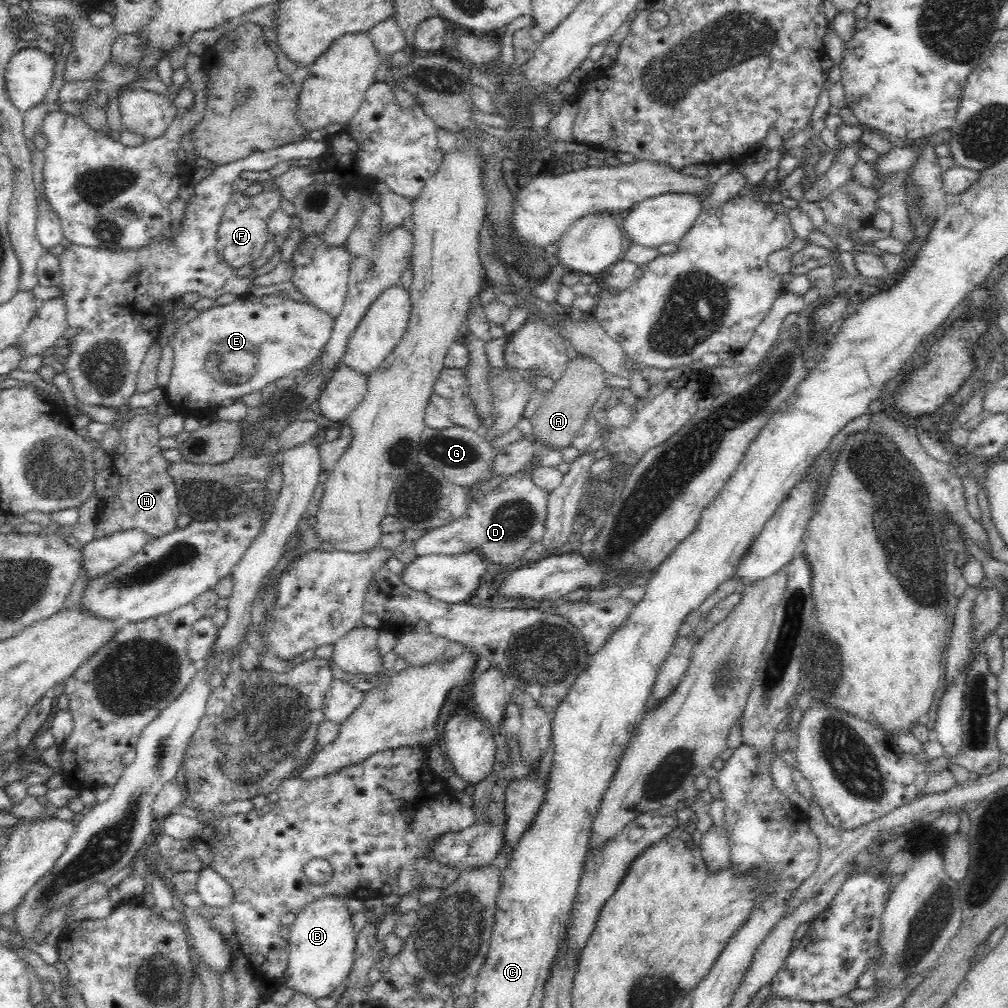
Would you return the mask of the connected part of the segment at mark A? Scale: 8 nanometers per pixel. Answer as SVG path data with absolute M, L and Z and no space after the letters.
M578 353L576 358L569 360L561 377L546 392L545 399L531 417L534 438L537 436L560 450L569 446L572 439L582 430L588 411L598 400L600 392L607 386L607 377L602 365L586 354Z

